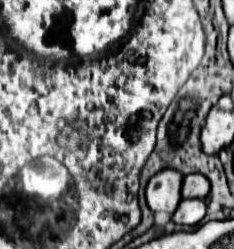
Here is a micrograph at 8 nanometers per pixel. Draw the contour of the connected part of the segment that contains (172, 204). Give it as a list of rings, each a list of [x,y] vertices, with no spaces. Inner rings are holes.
[[[164,169],[150,179],[146,187],[146,201],[148,207],[158,213],[164,211],[172,215],[180,203],[180,185],[182,185],[182,175],[172,169]]]

